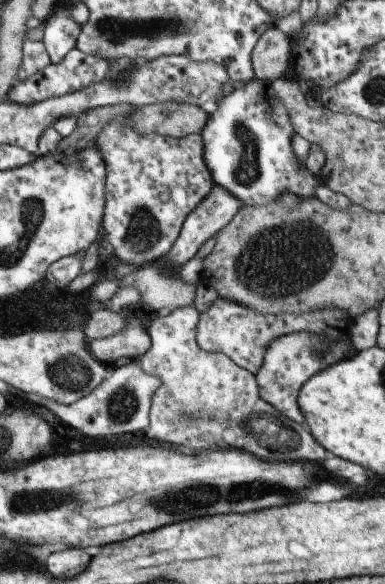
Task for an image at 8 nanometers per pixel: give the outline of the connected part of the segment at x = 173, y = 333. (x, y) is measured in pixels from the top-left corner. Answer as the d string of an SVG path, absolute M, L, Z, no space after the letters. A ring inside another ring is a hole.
M178 307L165 316L152 315L147 318L142 329L147 333L150 344L147 352L137 359L139 368L158 380L149 408L149 425L144 434L150 440L186 446L190 450L212 450L212 446L232 446L232 449L248 452L257 459L286 463L308 461L319 465L327 450L308 431L306 424L287 419L273 406L264 402L257 393L255 376L245 368L234 364L221 352L205 351L196 342L195 330L199 312L190 307Z

